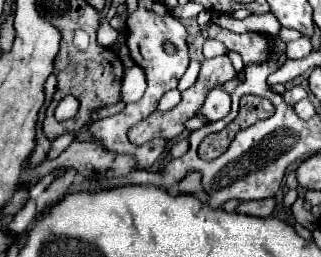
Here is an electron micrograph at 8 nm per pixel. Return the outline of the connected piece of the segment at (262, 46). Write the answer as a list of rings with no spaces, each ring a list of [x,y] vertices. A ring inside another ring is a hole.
[[[209,24],[207,36],[223,42],[227,50],[233,50],[241,54],[243,64],[263,64],[269,60],[269,38],[259,32],[245,32],[245,34],[235,34],[231,30],[223,30],[215,24]]]

